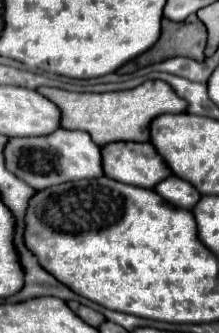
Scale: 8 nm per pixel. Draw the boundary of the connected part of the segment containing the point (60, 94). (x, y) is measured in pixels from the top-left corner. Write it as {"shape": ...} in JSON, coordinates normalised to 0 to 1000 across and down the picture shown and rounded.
{"shape":[[[676,240],[603,270],[557,276],[475,276],[475,282],[356,282],[356,276],[301,276],[265,264],[174,264],[174,276],[247,306],[283,342],[274,378],[311,390],[384,390],[420,408],[429,432],[466,438],[521,420],[575,420],[539,408],[648,408],[630,420],[667,420],[685,408],[676,378],[685,366],[731,342],[822,342],[849,330],[849,306],[804,288],[804,276],[740,240]]]}

